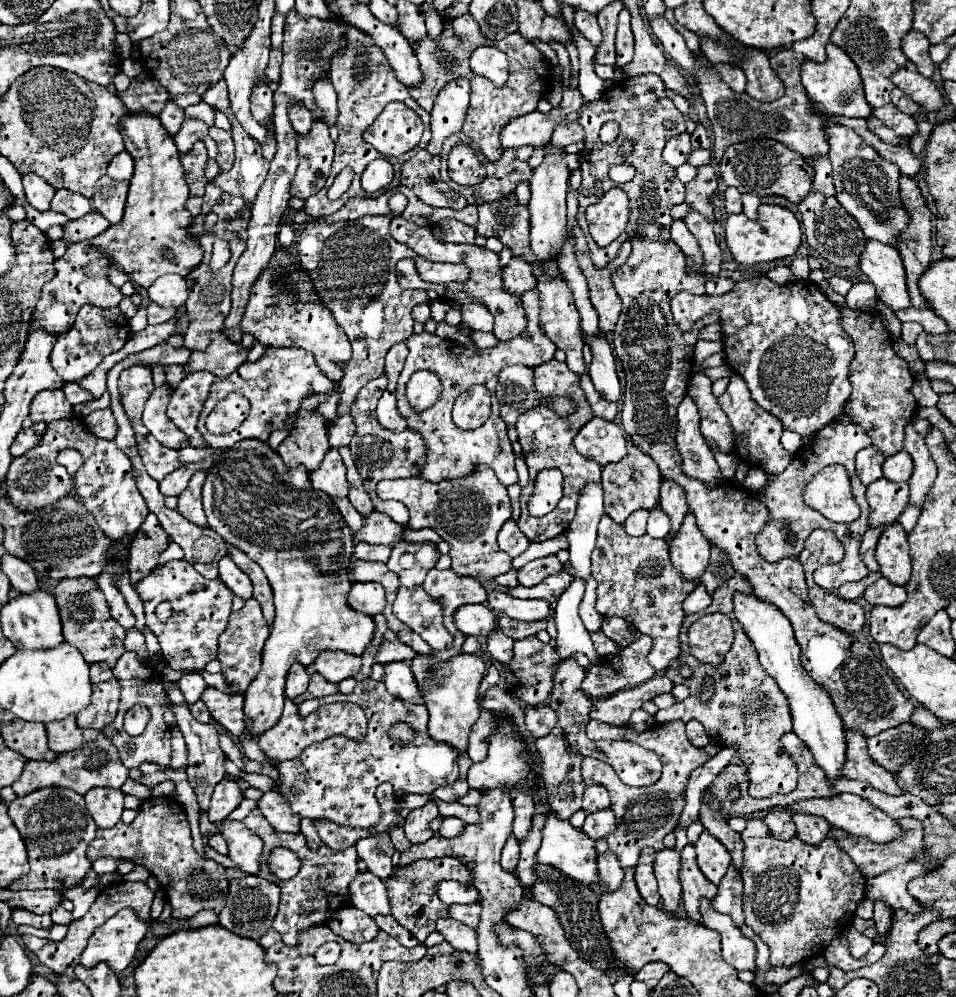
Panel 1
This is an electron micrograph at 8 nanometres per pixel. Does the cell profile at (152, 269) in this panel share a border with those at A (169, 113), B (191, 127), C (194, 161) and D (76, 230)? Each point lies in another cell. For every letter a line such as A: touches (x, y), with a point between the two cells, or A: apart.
A: touches (164, 127)
B: touches (176, 145)
C: touches (187, 185)
D: touches (101, 233)

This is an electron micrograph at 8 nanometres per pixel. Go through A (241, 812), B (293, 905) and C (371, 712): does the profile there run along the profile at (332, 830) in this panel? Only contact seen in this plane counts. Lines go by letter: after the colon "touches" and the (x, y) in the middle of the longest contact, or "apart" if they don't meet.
A: apart
B: touches (332, 849)
C: touches (327, 819)

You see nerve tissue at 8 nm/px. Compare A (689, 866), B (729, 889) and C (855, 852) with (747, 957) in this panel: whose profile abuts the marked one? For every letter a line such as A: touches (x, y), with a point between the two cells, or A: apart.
A: touches (699, 908)
B: touches (725, 913)
C: apart

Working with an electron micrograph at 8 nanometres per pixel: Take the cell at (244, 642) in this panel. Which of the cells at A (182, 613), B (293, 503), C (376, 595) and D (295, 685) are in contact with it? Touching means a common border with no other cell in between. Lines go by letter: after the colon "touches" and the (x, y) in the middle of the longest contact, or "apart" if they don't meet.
A: touches (221, 634)
B: touches (260, 661)
C: apart
D: apart

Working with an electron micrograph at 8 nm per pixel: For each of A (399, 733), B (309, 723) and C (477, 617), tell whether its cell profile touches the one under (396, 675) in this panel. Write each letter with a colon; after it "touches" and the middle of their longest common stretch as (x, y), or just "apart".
A: apart
B: apart
C: apart

